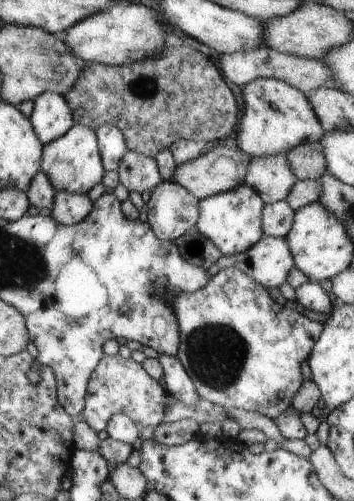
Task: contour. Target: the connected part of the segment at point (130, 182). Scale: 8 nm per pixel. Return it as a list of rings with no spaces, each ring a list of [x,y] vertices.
[[[127,150],[119,163],[118,179],[130,193],[151,192],[161,181],[158,164],[153,157]]]

